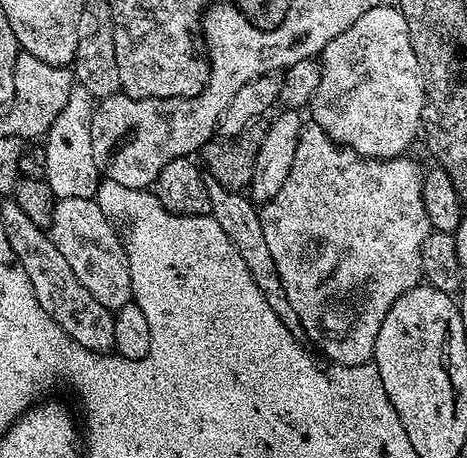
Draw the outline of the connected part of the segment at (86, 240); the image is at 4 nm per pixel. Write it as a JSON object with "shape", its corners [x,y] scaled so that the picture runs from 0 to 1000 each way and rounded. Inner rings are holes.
{"shape":[[[137,432],[116,448],[111,485],[103,500],[107,526],[137,555],[146,581],[154,581],[154,598],[171,607],[171,624],[214,659],[214,668],[251,677],[287,651],[283,633],[283,598],[278,596],[278,561],[270,557],[270,535],[244,509],[246,491],[227,472],[208,434]]]}

